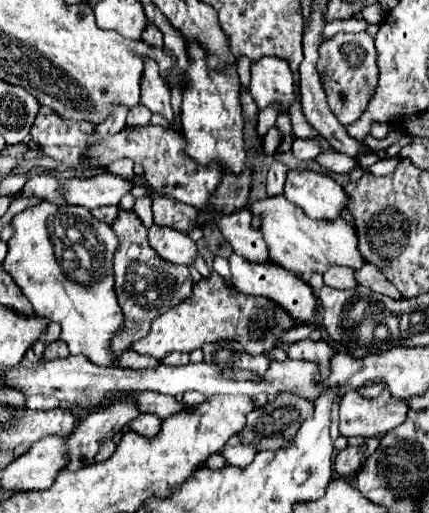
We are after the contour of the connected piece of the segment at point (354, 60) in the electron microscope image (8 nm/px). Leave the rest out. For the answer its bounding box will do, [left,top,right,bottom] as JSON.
[318,31,378,125]

